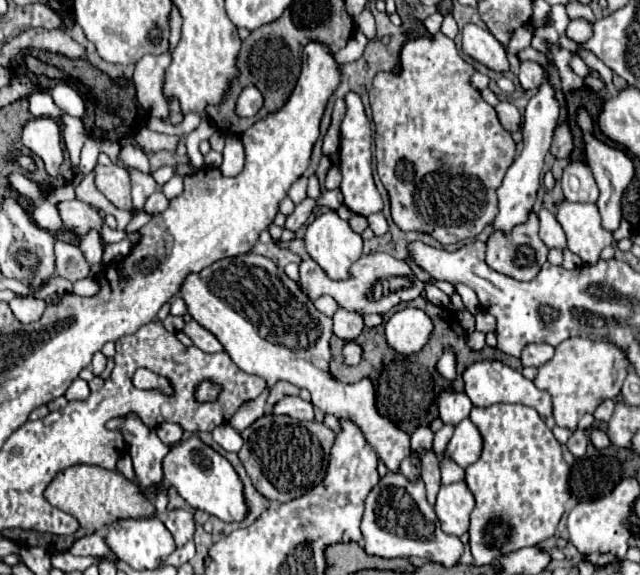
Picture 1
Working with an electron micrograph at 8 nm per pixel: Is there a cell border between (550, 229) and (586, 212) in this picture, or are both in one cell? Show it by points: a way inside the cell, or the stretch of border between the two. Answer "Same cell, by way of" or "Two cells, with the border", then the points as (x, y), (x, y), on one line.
Two cells, with the border (556, 215), (557, 221), (559, 221), (561, 227), (563, 227), (563, 231), (565, 232), (568, 251)

